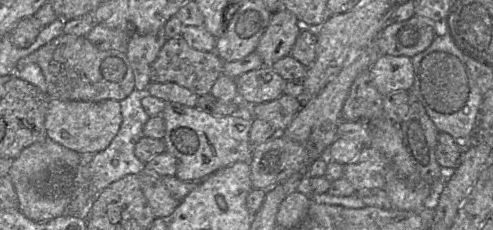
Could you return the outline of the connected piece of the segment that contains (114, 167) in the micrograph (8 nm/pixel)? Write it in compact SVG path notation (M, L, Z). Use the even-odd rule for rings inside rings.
M134 89L133 92L120 101L122 124L110 145L92 156L84 156L89 165L89 185L92 186L93 199L96 195L111 183L128 174L141 174L146 172L146 163L139 160L135 155L135 147L139 140L144 137L143 129L150 116L142 106L142 99L146 92Z

